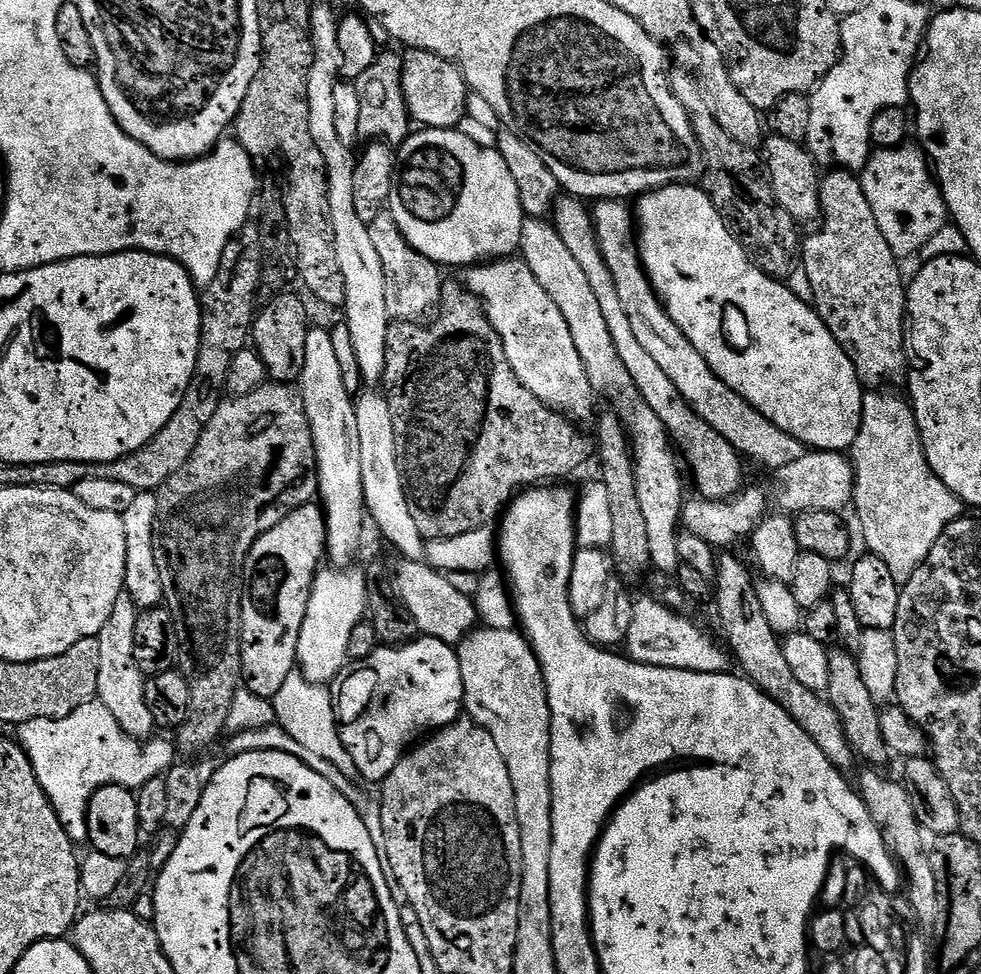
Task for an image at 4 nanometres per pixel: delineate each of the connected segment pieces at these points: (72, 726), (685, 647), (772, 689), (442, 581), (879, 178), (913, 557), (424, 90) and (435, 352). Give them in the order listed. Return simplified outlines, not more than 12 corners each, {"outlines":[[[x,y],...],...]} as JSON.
{"outlines":[[[102,703],[19,725],[66,834],[88,800],[164,776],[177,745],[143,744]],[[637,599],[623,643],[639,664],[727,673],[729,653],[663,599]],[[717,559],[714,609],[739,671],[848,770],[842,718],[794,678],[757,581]],[[401,559],[400,600],[419,633],[457,645],[473,597],[424,560]],[[919,147],[859,173],[882,238],[915,257],[950,220]],[[865,391],[850,449],[871,555],[902,586],[960,499],[912,405]],[[409,49],[403,95],[424,128],[456,128],[469,86],[440,55]],[[463,283],[388,325],[386,395],[425,541],[593,459]]]}

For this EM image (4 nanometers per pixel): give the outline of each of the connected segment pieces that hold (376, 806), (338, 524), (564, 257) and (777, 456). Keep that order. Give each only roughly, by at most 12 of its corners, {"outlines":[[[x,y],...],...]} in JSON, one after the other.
{"outlines":[[[299,670],[271,699],[275,723],[227,737],[229,757],[281,752],[322,774],[383,853],[379,799],[348,776],[332,688]],[[309,327],[298,381],[333,565],[366,524],[354,396],[332,336]],[[553,224],[518,252],[554,298],[593,392],[631,441],[651,567],[675,574],[686,493],[662,418],[618,358],[586,273]],[[597,199],[602,258],[638,342],[741,457],[798,462],[762,418],[678,330],[640,261],[634,212]]]}

